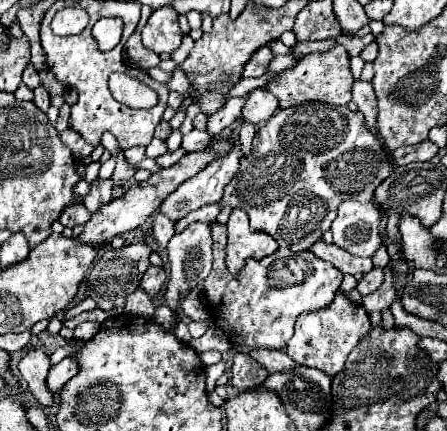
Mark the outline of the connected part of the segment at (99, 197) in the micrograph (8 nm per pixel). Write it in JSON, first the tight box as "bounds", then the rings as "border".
{"bounds":[83,179,113,213],"border":[[[95,179],[95,181],[91,183],[91,191],[89,191],[89,195],[85,197],[83,205],[85,205],[91,213],[95,213],[101,205],[107,205],[109,201],[113,201],[113,181],[111,181],[111,179],[107,179],[107,181]]]}

